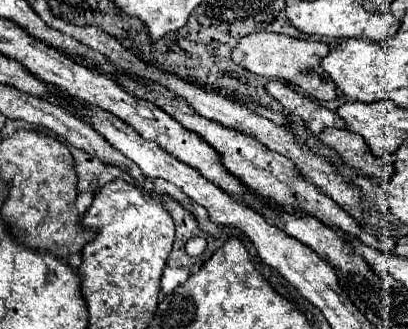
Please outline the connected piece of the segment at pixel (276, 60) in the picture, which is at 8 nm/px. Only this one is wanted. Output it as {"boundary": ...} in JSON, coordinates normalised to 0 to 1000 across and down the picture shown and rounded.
{"boundary":[[[615,100],[600,106],[581,143],[571,149],[571,185],[605,216],[640,228],[640,234],[684,234],[708,246],[713,258],[733,264],[748,289],[772,295],[782,307],[806,307],[826,295],[826,264],[816,240],[792,216],[787,179],[806,161],[806,137],[792,125],[752,125],[752,119],[723,119],[684,100]]]}

